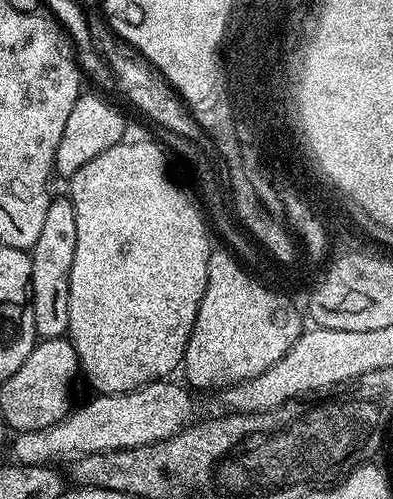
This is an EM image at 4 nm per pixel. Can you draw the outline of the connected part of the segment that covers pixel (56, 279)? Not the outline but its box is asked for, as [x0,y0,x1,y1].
[29,196,77,338]

